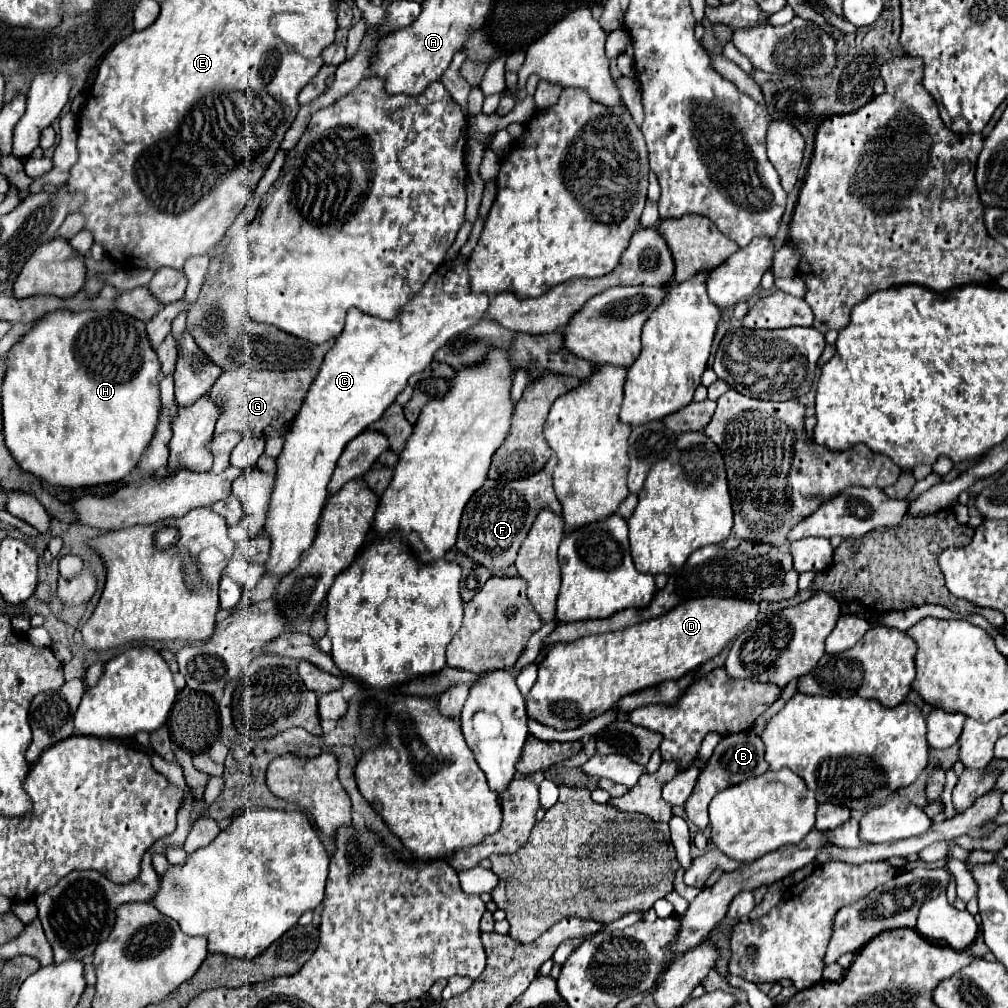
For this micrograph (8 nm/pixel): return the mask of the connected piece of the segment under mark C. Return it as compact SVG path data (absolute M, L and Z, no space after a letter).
M456 253L450 261L444 261L438 271L432 273L432 277L424 283L424 287L400 309L396 319L376 319L372 315L366 315L358 309L350 309L346 315L346 327L336 339L334 347L326 353L322 369L316 377L316 383L312 383L302 409L298 411L290 433L286 435L286 443L282 453L278 455L278 469L276 469L276 485L270 495L270 507L266 513L264 529L272 541L270 559L266 563L268 573L276 579L282 579L286 573L290 573L300 563L300 555L310 547L314 541L318 521L322 517L322 509L326 503L326 487L334 473L336 461L342 455L342 449L348 441L352 441L356 435L360 435L368 425L378 421L384 411L394 403L398 393L406 387L408 379L416 371L424 371L434 353L444 347L444 343L468 327L476 325L482 315L486 313L490 305L488 295L474 293L470 289L470 275L468 275L468 261Z

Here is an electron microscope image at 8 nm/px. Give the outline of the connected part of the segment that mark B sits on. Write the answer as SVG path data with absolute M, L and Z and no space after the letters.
M742 731L738 735L726 735L718 747L714 749L712 757L708 759L704 771L698 777L698 783L692 791L692 795L688 797L688 803L684 805L688 819L698 827L698 829L706 829L708 827L708 803L712 801L712 797L736 783L742 783L748 777L756 777L768 771L768 763L764 759L764 745L760 741L760 737L752 731Z

